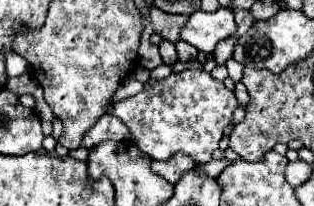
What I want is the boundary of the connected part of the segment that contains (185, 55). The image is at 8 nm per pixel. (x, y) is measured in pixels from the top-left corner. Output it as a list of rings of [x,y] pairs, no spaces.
[[[184,40],[176,42],[176,50],[178,50],[180,62],[190,62],[190,60],[196,60],[196,56],[198,56],[198,50],[194,46],[188,46]]]

